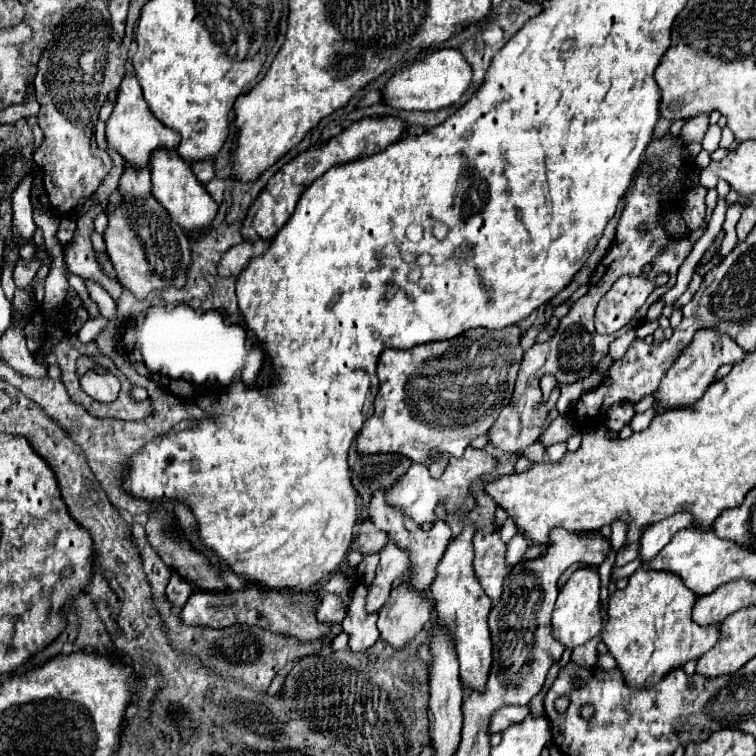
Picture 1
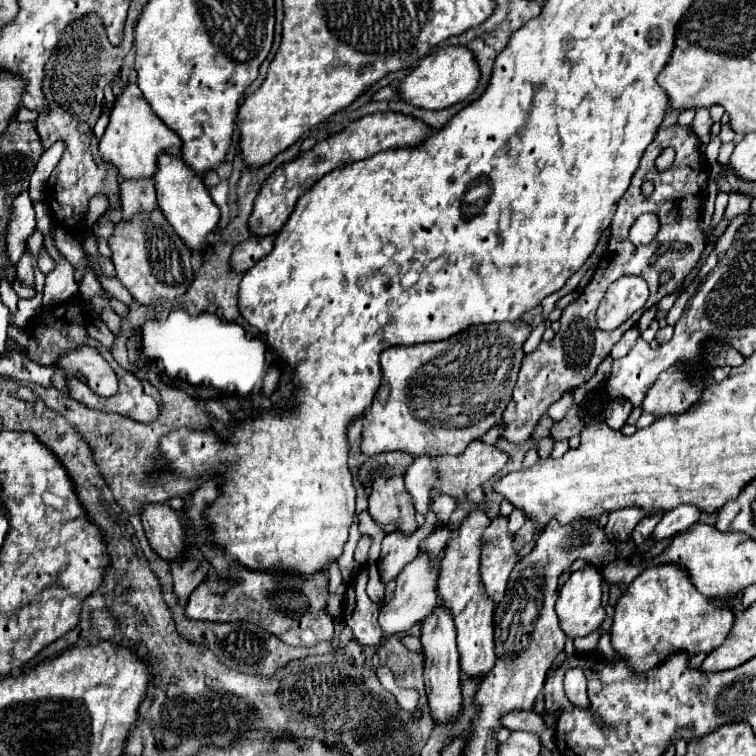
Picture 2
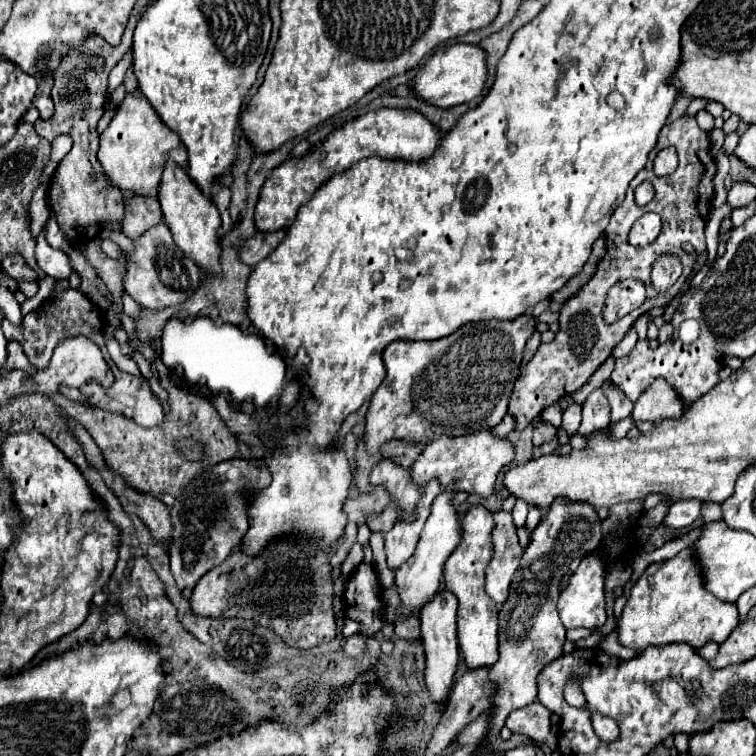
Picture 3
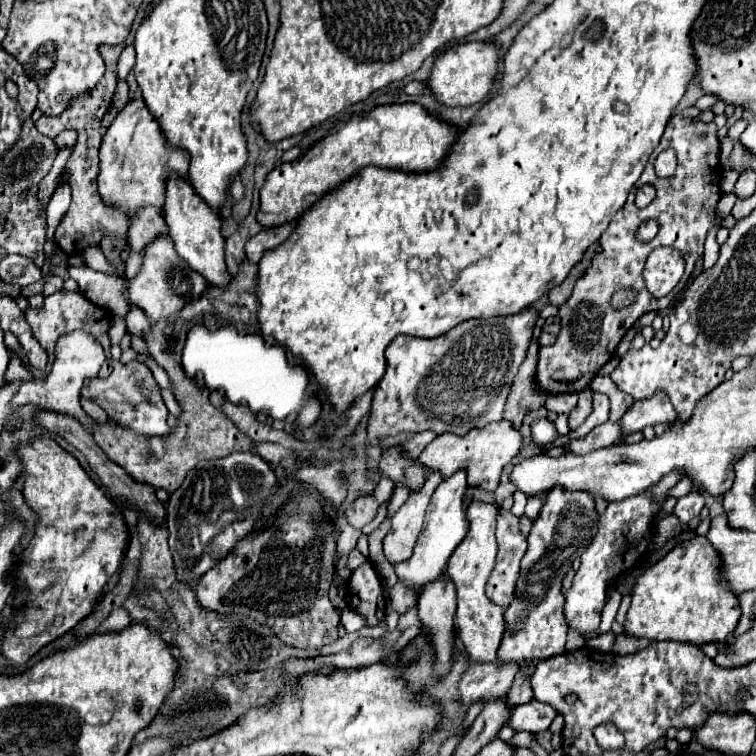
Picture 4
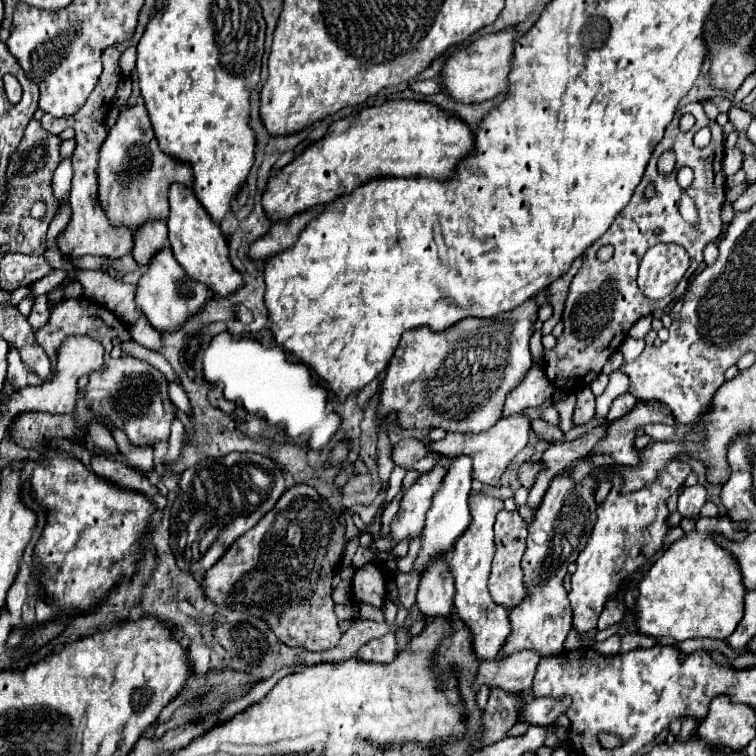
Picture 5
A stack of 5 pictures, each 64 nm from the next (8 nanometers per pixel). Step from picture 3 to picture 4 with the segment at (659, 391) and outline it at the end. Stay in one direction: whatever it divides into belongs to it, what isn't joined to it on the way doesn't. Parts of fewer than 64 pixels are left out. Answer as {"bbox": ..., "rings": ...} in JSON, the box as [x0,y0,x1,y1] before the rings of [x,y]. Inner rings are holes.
{"bbox":[620,392,676,444],"rings":[[[660,392],[660,396],[652,396],[652,400],[640,400],[634,402],[632,408],[620,418],[620,426],[622,426],[622,436],[620,436],[620,444],[626,440],[626,436],[640,432],[646,426],[654,426],[654,424],[672,424],[676,420],[676,412],[668,400],[668,396],[664,396],[664,392]]]}

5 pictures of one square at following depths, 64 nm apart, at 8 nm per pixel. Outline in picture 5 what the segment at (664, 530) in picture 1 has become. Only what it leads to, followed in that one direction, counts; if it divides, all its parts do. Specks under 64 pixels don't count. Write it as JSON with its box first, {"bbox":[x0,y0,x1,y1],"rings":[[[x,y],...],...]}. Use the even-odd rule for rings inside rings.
{"bbox":[678,484,706,518],"rings":[[[694,484],[690,488],[686,488],[680,498],[678,498],[678,512],[688,518],[688,516],[698,516],[700,508],[706,502],[706,488],[702,484]]]}

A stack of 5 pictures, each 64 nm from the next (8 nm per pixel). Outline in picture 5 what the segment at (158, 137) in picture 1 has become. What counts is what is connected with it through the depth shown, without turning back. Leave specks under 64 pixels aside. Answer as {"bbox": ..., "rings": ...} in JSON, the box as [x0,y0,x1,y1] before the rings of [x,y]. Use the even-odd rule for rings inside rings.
{"bbox":[96,106,194,234],"rings":[[[132,106],[120,114],[118,122],[108,132],[108,138],[100,148],[96,174],[100,206],[106,212],[110,224],[124,226],[134,234],[144,224],[148,224],[148,220],[168,222],[168,190],[174,182],[188,188],[194,186],[192,170],[160,150],[144,106]]]}

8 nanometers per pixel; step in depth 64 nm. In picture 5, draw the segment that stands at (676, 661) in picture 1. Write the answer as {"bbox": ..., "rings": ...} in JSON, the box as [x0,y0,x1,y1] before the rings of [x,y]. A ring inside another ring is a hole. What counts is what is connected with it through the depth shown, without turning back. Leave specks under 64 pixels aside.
{"bbox":[636,532,748,642],"rings":[[[712,532],[684,534],[682,538],[672,542],[646,572],[638,590],[640,590],[640,596],[636,600],[638,630],[642,634],[654,638],[666,638],[674,642],[684,642],[688,638],[726,640],[736,630],[736,626],[744,616],[744,598],[748,594],[740,564],[736,562],[734,554],[728,552],[728,548],[724,548],[714,540]]]}

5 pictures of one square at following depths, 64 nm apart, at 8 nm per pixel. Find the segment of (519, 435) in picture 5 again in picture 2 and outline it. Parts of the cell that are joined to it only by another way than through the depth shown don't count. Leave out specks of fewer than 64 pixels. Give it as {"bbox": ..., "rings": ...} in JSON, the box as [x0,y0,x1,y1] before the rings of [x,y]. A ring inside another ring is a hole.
{"bbox":[404,440,508,514],"rings":[[[474,440],[458,456],[448,456],[448,454],[416,456],[416,460],[410,464],[410,468],[404,474],[404,482],[406,482],[406,490],[414,498],[416,512],[420,512],[420,514],[426,514],[426,510],[428,510],[428,500],[430,500],[430,490],[432,488],[436,488],[442,494],[454,496],[458,502],[460,502],[460,498],[464,498],[464,500],[468,498],[470,502],[478,504],[486,498],[484,484],[492,476],[496,476],[506,466],[506,462],[508,462],[508,454],[504,450],[500,450],[498,446],[486,444],[482,440]]]}

